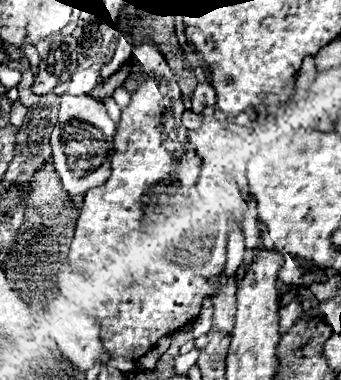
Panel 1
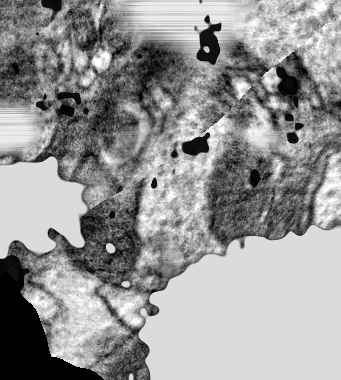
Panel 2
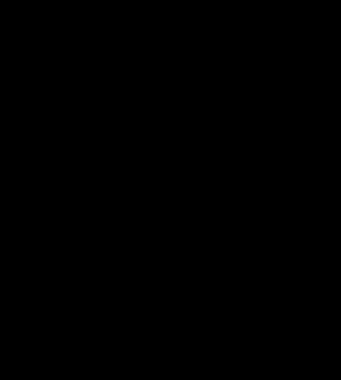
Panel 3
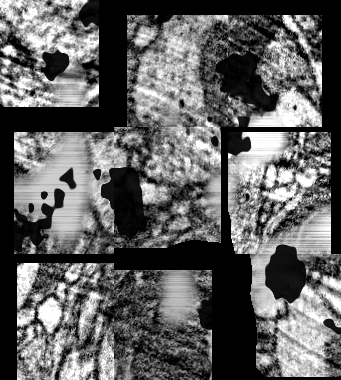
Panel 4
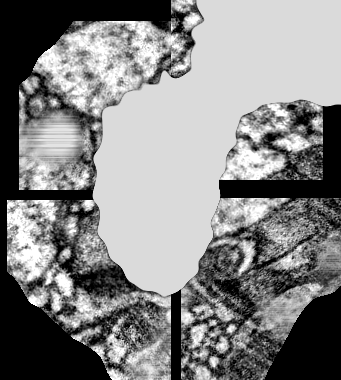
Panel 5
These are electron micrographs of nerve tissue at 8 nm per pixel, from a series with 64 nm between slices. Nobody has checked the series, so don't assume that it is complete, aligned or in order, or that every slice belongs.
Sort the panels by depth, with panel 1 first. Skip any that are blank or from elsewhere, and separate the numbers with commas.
1, 5, 2, 4

